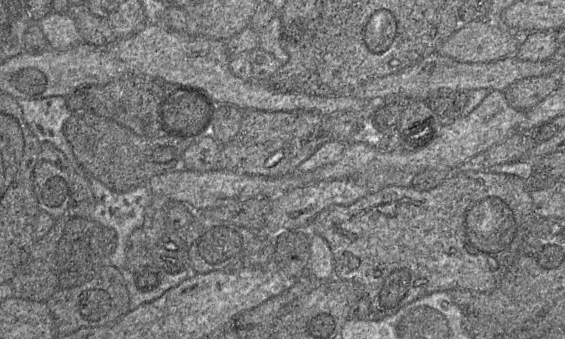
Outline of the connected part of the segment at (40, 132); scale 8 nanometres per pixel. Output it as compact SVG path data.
M51 96L44 99L17 99L23 111L26 124L43 142L50 142L59 149L72 164L74 170L81 173L81 167L72 147L64 135L64 125L72 115L65 96Z

